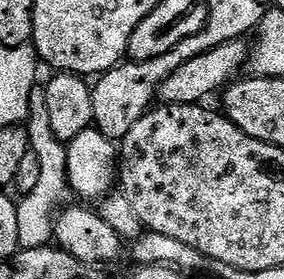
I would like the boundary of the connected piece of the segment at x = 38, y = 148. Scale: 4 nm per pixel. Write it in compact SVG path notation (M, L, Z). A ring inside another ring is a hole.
M43 106L37 107L26 121L31 151L38 154L38 166L42 169L38 186L30 194L20 196L18 210L18 238L21 248L43 248L54 236L54 213L69 199L67 156L65 145L54 138L48 125L48 115ZM64 200L64 201L63 201ZM53 211L53 212L52 212Z

